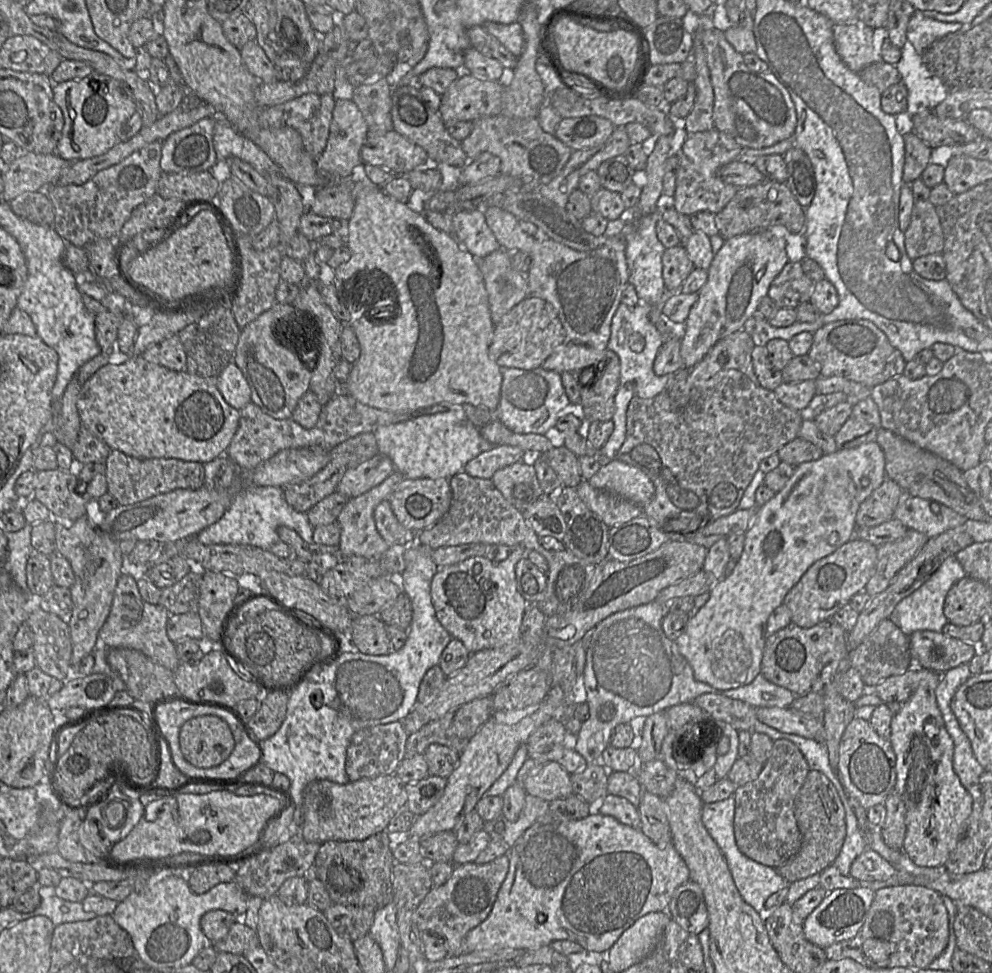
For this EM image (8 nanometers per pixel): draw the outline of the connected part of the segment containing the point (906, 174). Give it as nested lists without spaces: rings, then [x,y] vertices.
[[[914,132],[903,135],[905,143],[905,161],[903,168],[903,183],[911,184],[921,178],[922,172],[930,163],[932,149]]]

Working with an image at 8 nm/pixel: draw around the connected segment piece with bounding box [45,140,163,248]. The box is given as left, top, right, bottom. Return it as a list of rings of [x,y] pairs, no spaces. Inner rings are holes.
[[[155,141],[134,152],[120,163],[98,172],[82,185],[51,184],[45,193],[54,207],[53,228],[67,244],[83,248],[99,239],[115,239],[132,211],[157,192],[161,177],[163,141]]]

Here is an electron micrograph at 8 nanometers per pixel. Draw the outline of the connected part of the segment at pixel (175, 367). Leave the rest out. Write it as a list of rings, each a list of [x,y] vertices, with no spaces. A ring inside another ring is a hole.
[[[178,335],[149,346],[140,356],[173,371],[185,371],[187,355]]]

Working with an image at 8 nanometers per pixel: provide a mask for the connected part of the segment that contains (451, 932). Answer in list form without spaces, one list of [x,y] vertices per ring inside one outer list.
[[[502,855],[495,860],[478,864],[468,862],[454,865],[450,878],[441,886],[434,886],[414,911],[414,921],[421,932],[435,933],[446,941],[448,956],[459,956],[464,953],[464,937],[482,923],[490,914],[498,891],[509,870],[509,855]]]

